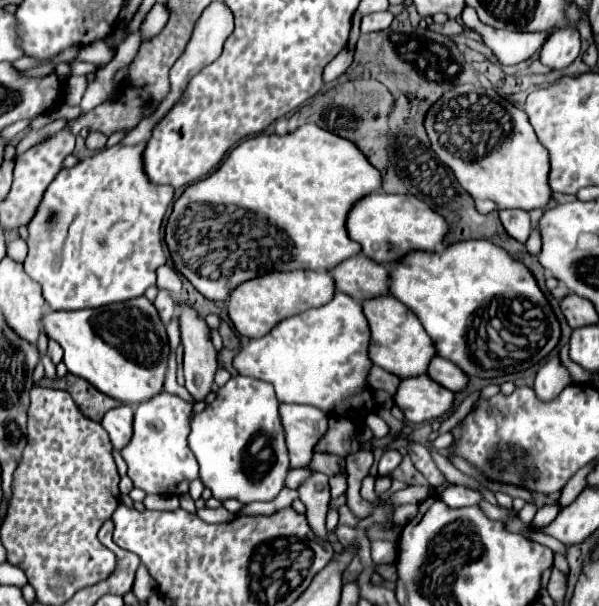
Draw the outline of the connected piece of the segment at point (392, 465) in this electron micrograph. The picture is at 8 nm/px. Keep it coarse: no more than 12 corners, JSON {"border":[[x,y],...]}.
{"border":[[396,449],[384,451],[378,464],[378,477],[396,469],[402,455]]}

